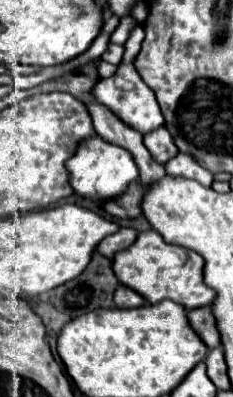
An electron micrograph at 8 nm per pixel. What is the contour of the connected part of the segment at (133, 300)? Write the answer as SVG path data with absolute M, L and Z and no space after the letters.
M118 284L116 292L114 292L114 302L118 308L136 308L136 306L144 306L146 300L134 292L132 288L124 286L124 284Z

